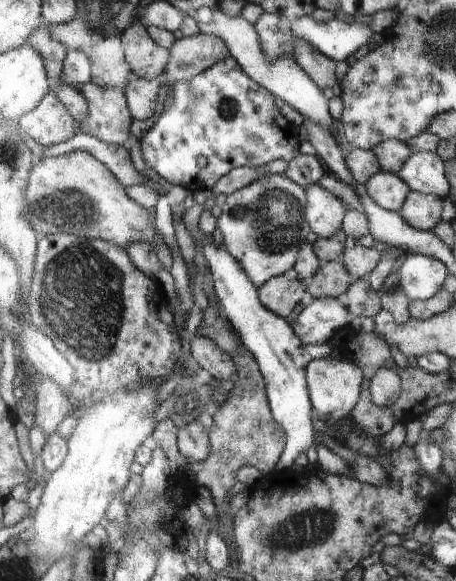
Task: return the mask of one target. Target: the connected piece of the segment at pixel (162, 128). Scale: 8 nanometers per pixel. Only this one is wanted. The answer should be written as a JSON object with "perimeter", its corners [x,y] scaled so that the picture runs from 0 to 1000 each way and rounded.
{"perimeter":[[[500,95],[496,102],[428,129],[417,139],[384,143],[377,177],[357,188],[346,208],[305,241],[320,287],[342,294],[368,315],[397,318],[419,330],[463,327],[513,289],[539,286],[566,291],[605,274],[623,274],[632,279],[649,274],[658,253],[658,236],[649,229],[656,219],[623,205],[603,176],[596,174],[596,164],[581,150],[557,143],[555,134],[544,127],[535,129],[537,120],[522,115],[513,103]]]}

